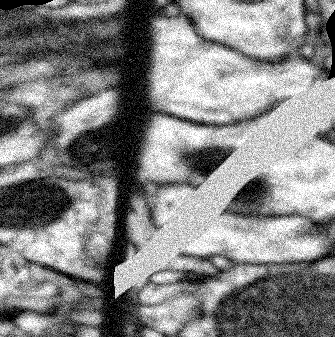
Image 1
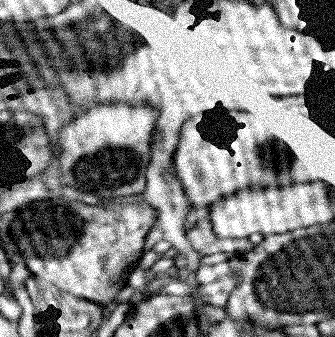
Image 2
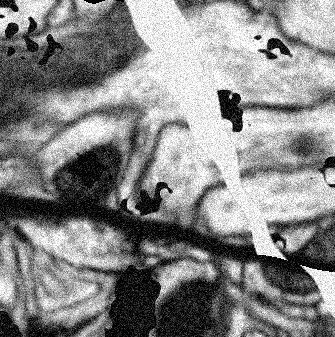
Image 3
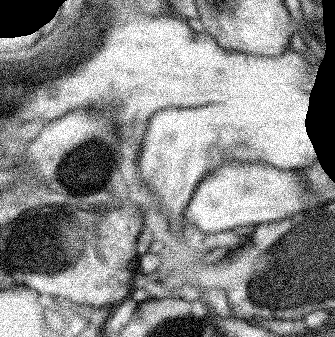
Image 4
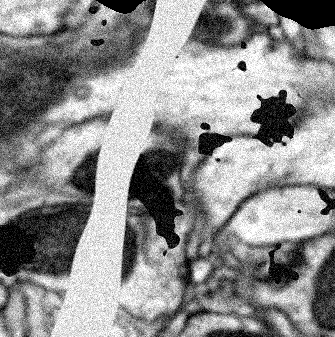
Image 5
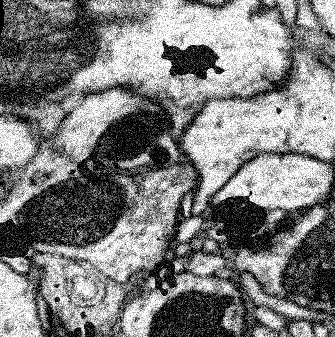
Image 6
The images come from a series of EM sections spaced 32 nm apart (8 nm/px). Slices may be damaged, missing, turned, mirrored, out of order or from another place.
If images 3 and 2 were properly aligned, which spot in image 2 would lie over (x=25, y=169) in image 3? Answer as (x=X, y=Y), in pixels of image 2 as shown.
(x=41, y=153)

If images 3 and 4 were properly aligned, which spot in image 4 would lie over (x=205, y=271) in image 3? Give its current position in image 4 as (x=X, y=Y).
(x=192, y=309)

